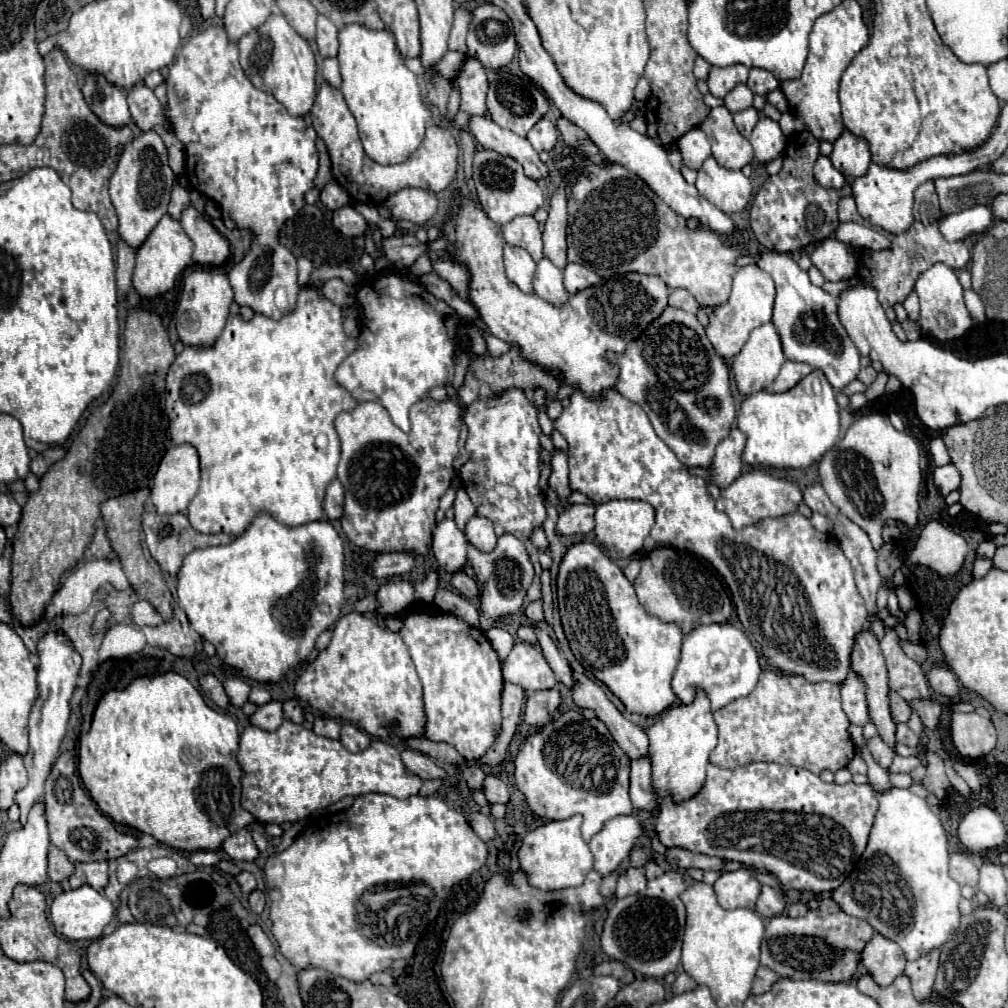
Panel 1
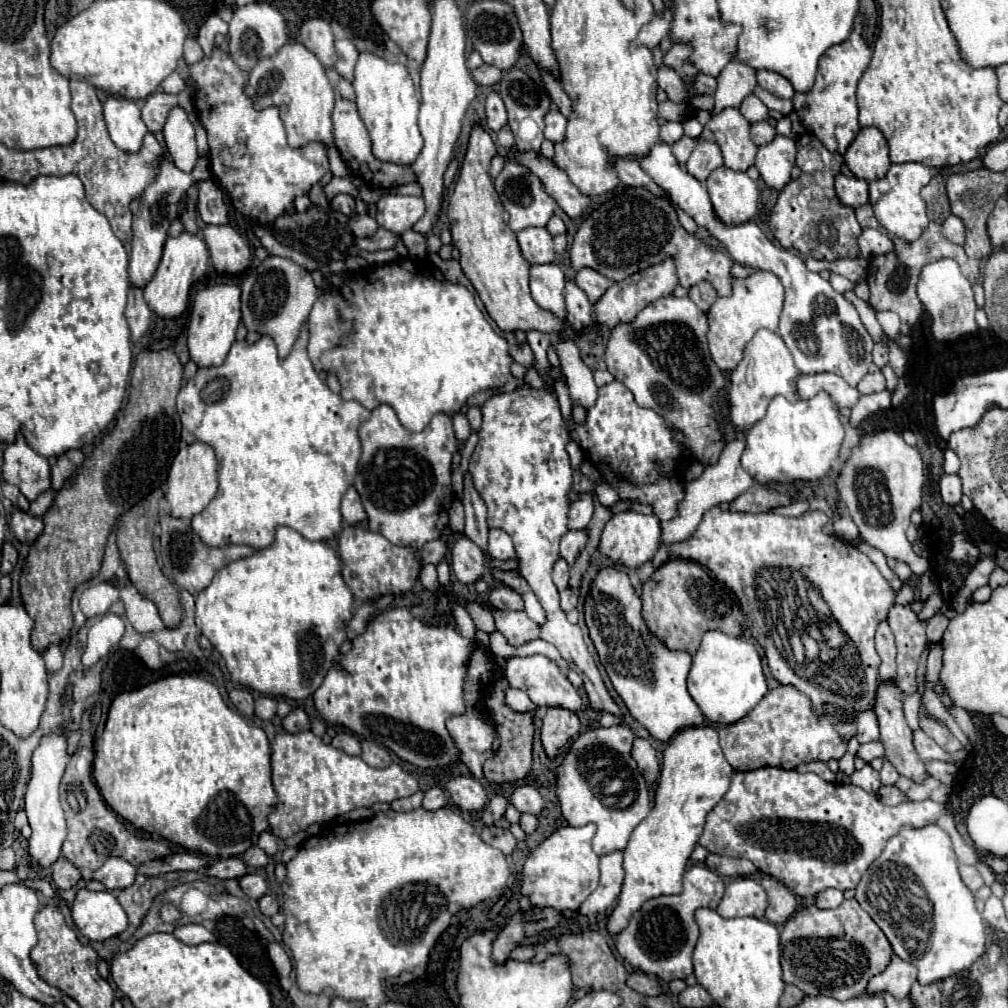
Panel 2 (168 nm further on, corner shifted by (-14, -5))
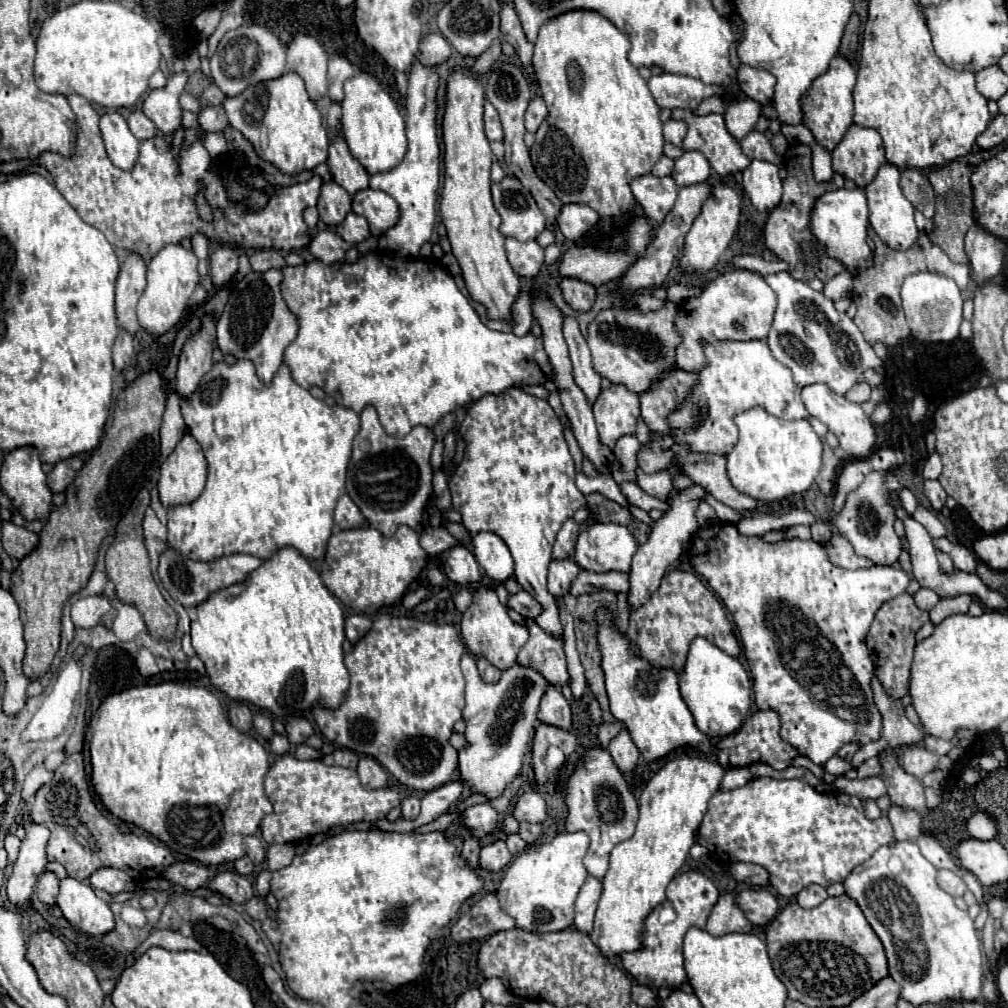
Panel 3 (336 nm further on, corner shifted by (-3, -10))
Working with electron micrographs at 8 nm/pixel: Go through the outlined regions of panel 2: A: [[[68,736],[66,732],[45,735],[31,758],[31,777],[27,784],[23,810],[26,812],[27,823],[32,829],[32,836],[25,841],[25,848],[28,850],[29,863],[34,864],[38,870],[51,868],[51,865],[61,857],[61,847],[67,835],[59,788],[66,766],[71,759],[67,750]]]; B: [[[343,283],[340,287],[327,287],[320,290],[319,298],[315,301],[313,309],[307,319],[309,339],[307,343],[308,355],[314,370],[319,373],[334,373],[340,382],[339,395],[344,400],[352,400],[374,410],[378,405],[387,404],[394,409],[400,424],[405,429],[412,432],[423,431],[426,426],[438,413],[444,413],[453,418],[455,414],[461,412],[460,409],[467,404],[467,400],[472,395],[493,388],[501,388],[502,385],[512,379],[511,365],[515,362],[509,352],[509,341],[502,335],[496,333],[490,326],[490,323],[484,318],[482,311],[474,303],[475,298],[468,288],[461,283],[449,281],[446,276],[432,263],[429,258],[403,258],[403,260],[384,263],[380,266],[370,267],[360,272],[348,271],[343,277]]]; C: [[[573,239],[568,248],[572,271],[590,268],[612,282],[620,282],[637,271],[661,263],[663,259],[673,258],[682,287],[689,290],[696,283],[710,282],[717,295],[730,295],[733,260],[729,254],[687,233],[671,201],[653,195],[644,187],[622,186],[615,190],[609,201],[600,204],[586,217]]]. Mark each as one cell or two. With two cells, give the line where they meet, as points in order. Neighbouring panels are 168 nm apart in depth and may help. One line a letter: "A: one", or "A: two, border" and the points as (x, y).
A: one
B: one
C: one

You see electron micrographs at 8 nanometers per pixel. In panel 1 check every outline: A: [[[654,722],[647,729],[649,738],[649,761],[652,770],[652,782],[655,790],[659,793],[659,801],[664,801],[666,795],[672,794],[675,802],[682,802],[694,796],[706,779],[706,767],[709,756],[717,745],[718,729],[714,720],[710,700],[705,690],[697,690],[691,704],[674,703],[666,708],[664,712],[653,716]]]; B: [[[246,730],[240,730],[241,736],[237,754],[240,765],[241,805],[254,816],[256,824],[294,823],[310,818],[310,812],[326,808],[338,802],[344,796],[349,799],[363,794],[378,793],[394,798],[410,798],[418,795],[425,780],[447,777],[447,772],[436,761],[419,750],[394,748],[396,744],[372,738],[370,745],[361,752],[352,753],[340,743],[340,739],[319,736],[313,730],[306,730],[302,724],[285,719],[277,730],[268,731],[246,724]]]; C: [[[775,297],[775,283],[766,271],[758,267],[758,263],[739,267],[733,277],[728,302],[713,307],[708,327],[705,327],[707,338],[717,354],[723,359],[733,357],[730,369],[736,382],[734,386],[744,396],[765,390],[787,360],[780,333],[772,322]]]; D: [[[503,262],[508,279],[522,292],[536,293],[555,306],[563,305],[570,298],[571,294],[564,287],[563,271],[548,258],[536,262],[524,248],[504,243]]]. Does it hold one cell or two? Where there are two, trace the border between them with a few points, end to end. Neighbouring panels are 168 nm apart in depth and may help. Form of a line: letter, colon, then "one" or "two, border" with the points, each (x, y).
A: one
B: two, border (400, 748), (400, 758), (403, 765), (410, 772), (424, 780)
C: two, border (771, 321), (757, 326), (748, 335), (741, 349), (734, 357)
D: two, border (537, 262), (532, 277), (533, 292)

